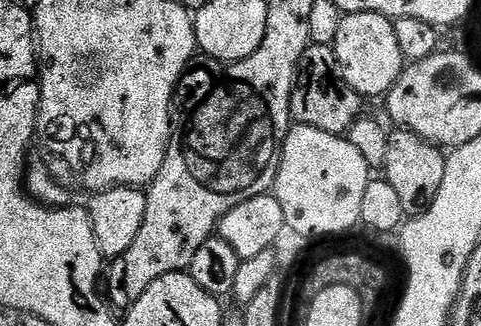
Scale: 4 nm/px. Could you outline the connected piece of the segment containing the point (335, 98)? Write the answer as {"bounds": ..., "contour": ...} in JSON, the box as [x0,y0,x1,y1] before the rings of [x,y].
{"bounds":[289,43,363,136],"contour":[[[314,43],[303,53],[297,66],[297,86],[293,89],[289,113],[294,124],[323,129],[323,133],[344,136],[351,125],[362,118],[363,96],[355,93],[339,69],[339,61],[332,47]]]}

